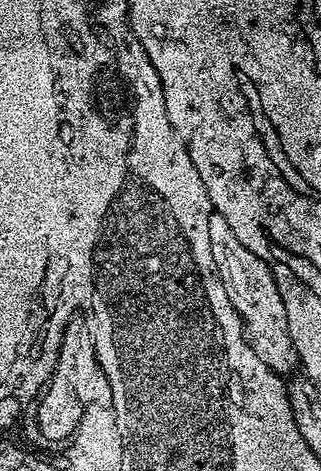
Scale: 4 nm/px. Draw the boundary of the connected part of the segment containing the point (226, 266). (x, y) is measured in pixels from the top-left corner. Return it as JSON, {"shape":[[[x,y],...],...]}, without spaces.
{"shape":[[[211,212],[208,219],[208,245],[212,247],[214,271],[231,296],[230,308],[240,315],[246,341],[252,351],[256,351],[256,359],[260,359],[264,367],[279,375],[297,370],[298,352],[292,343],[292,335],[288,335],[288,315],[284,311],[284,299],[264,259],[252,255],[252,251],[248,251],[248,247],[244,247],[244,243],[236,239],[236,234],[232,227],[228,227],[224,215],[216,212]]]}

